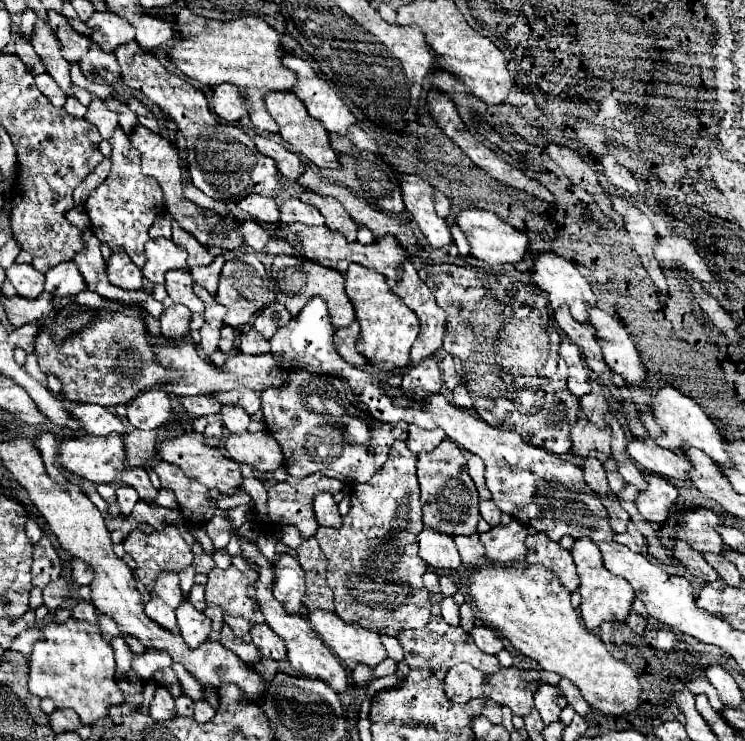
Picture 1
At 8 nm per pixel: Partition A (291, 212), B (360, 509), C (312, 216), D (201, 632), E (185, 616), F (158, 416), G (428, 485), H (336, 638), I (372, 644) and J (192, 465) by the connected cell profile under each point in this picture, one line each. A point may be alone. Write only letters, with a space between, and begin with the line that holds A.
A C
B
D E
F
G
H I
J

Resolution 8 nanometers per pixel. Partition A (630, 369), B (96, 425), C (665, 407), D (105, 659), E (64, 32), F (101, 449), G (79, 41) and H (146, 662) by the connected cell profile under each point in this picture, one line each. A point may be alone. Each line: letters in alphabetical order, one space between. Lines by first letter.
A
B
C
D
E G
F
H

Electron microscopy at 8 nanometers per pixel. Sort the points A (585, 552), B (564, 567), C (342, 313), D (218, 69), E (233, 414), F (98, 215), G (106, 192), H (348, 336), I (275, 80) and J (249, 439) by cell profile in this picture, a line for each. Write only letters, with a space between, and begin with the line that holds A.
A
B
C
D I
E
F G
H
J

